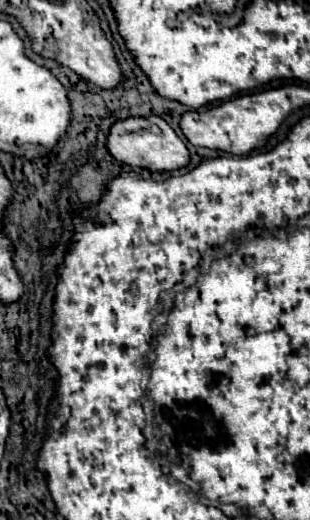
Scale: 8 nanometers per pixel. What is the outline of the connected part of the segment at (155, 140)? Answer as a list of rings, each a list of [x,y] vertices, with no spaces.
[[[159,116],[149,118],[127,118],[121,122],[115,122],[109,132],[107,150],[123,164],[139,166],[151,172],[171,172],[185,168],[191,162],[191,154],[185,146],[185,142],[173,132],[173,128]]]

